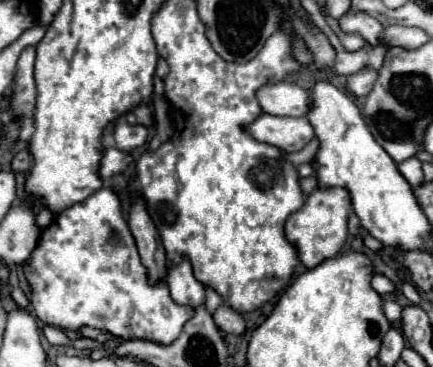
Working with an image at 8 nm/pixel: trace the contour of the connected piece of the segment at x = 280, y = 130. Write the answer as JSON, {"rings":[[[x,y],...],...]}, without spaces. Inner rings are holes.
{"rings":[[[262,115],[248,127],[248,131],[254,135],[254,139],[276,145],[288,153],[304,149],[314,137],[314,129],[306,117]]]}

